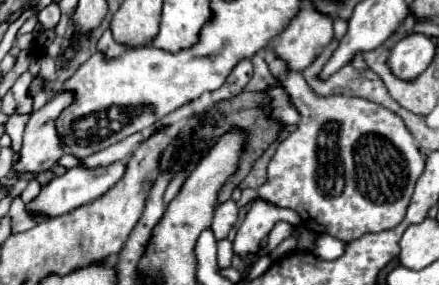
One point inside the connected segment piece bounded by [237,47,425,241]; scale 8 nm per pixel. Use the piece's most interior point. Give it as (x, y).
(350, 167)

